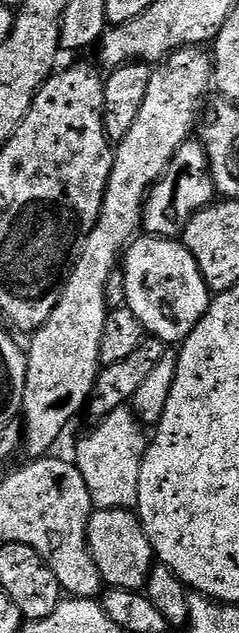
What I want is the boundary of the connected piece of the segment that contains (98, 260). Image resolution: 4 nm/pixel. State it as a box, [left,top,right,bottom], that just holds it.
[22,47,213,457]

